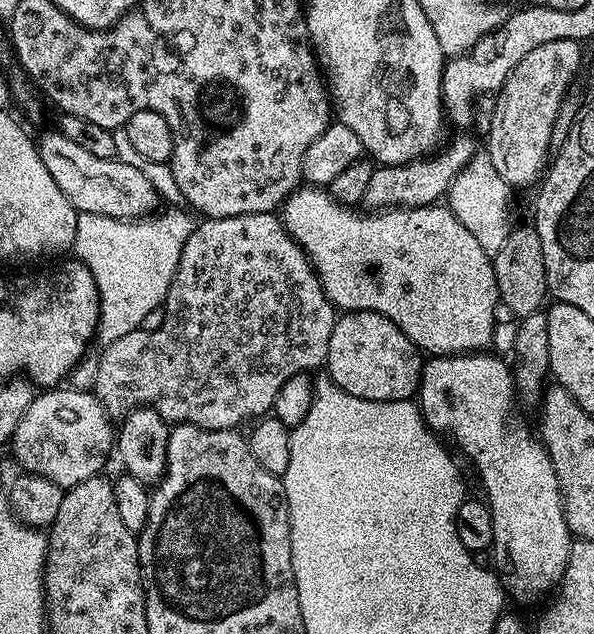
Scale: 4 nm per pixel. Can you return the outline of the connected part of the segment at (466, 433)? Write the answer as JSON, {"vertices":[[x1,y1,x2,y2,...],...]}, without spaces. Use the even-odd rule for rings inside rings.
{"vertices":[[489,351,468,352,461,356,435,356,427,359,422,366,422,379,418,381,418,390,416,393,416,403,422,410,422,417,426,419,428,425,435,433,450,432,450,436,454,439,454,444,458,448,462,448,462,452,468,459,474,463,474,468,478,471,478,476,482,479,482,488,484,499,490,505,490,513,492,514,492,534,494,535,494,543,492,545,492,553,494,552,494,564,492,568,502,581,502,587,509,599,519,600,522,604,534,604,541,596,549,597,555,591,557,585,562,582,562,575,568,566,568,558,570,557,570,546,572,537,570,535,570,527,566,521,566,515,562,509,562,491,558,485,556,478,556,470,550,461,550,455,546,453,546,445,541,439,536,438,530,433,530,428,524,421,518,417,518,412,514,409,514,400,516,401,516,393,514,390,514,374,509,363,505,364,498,356,489,356]]}

